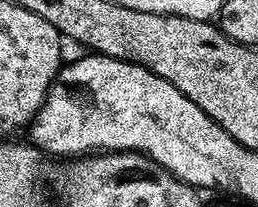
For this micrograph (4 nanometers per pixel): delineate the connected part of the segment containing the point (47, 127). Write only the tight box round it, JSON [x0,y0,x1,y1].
[29,55,217,185]

